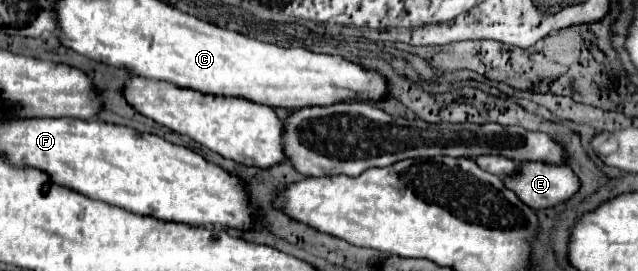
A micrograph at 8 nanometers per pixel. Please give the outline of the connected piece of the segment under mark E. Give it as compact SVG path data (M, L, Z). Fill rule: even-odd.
M522 162L518 172L504 182L530 208L550 208L580 188L580 180L568 166L544 162Z

